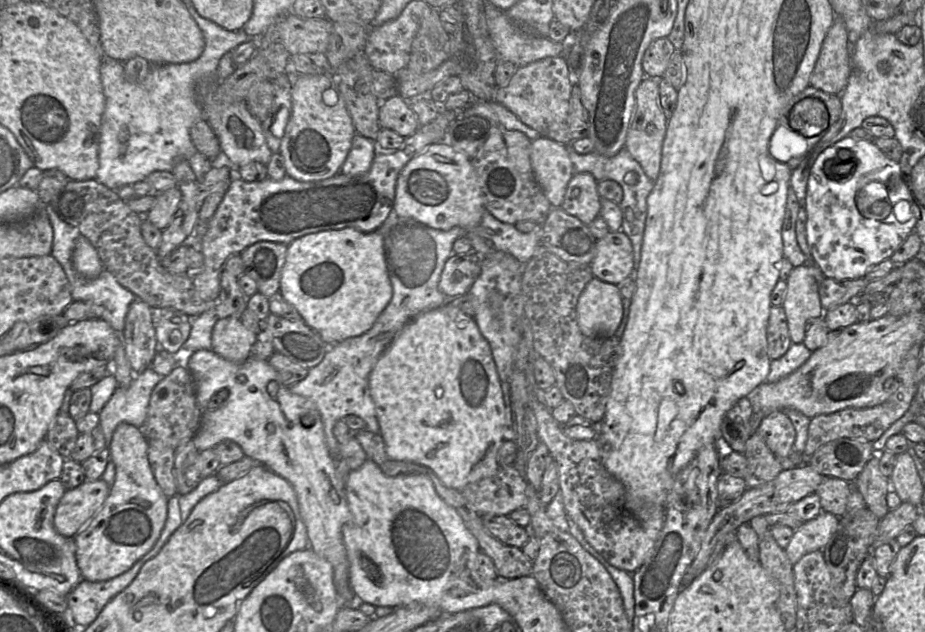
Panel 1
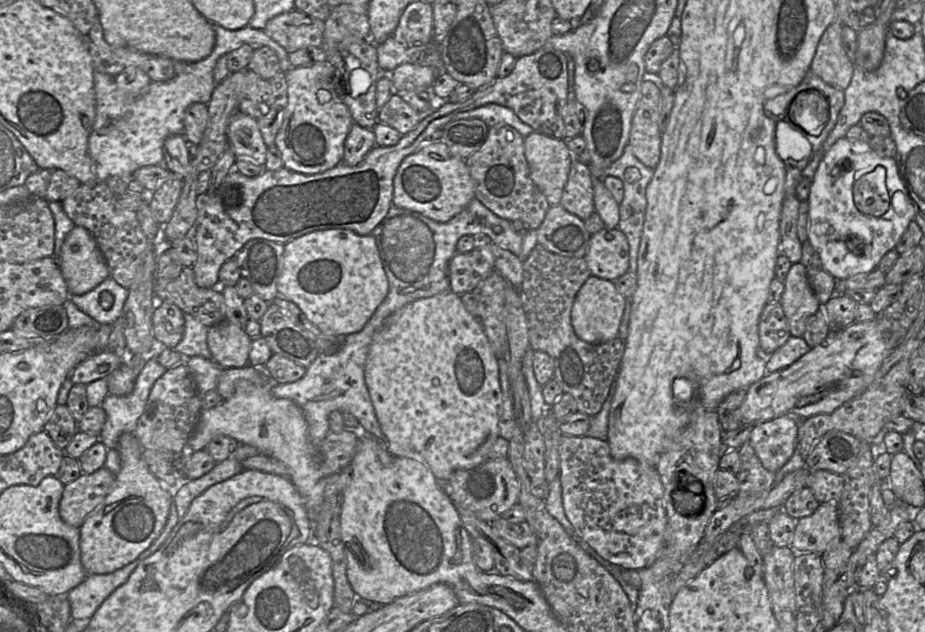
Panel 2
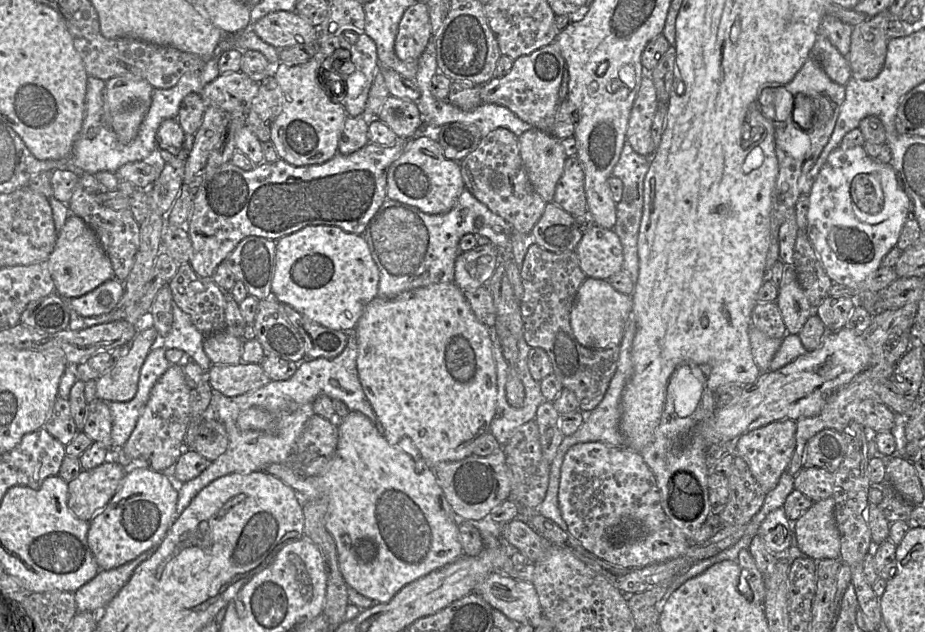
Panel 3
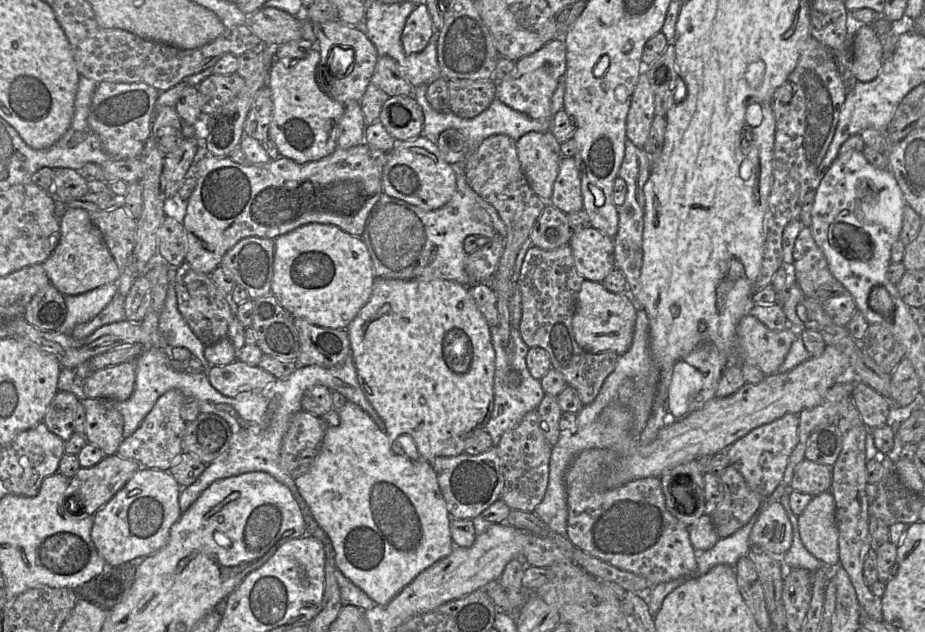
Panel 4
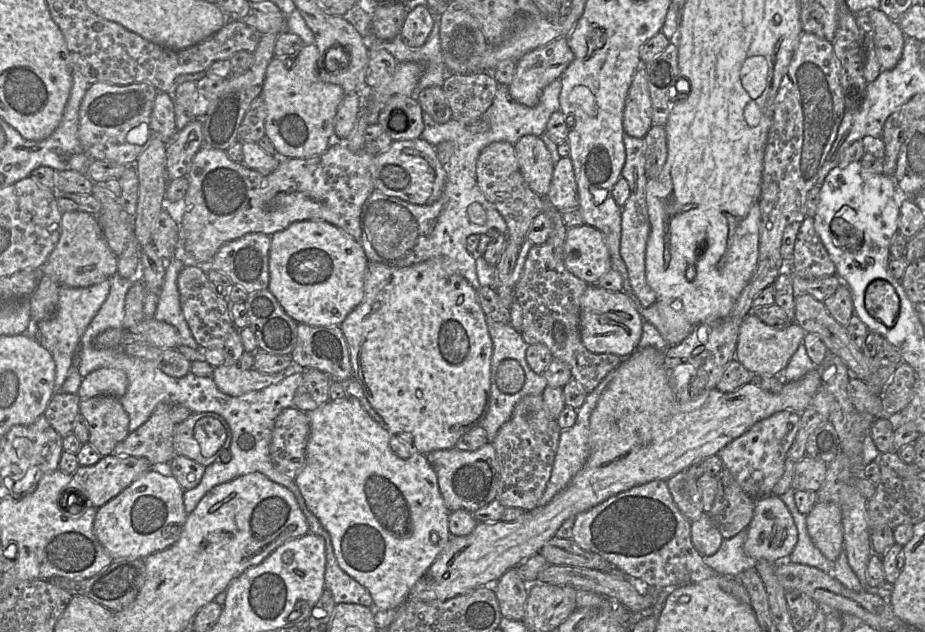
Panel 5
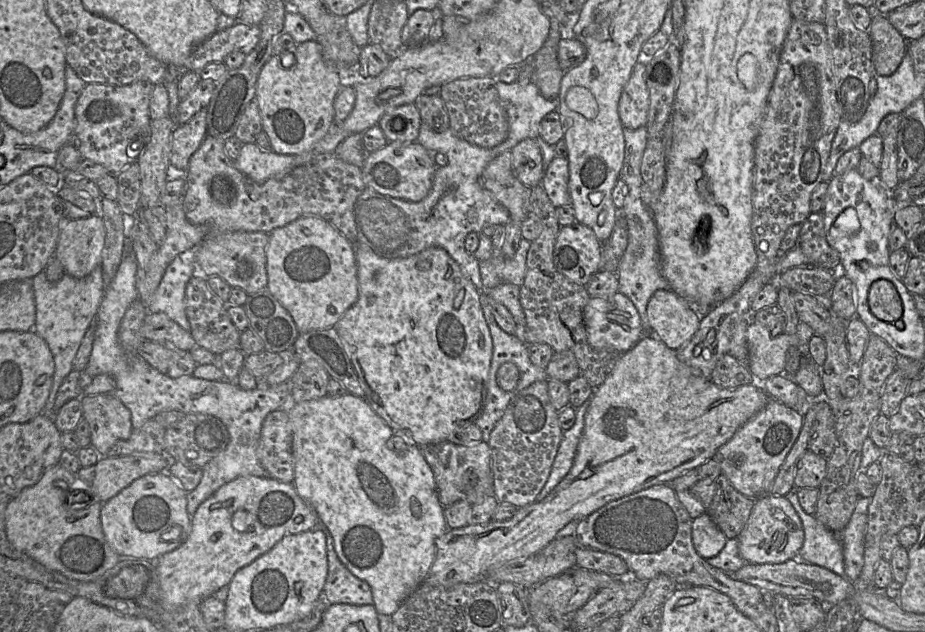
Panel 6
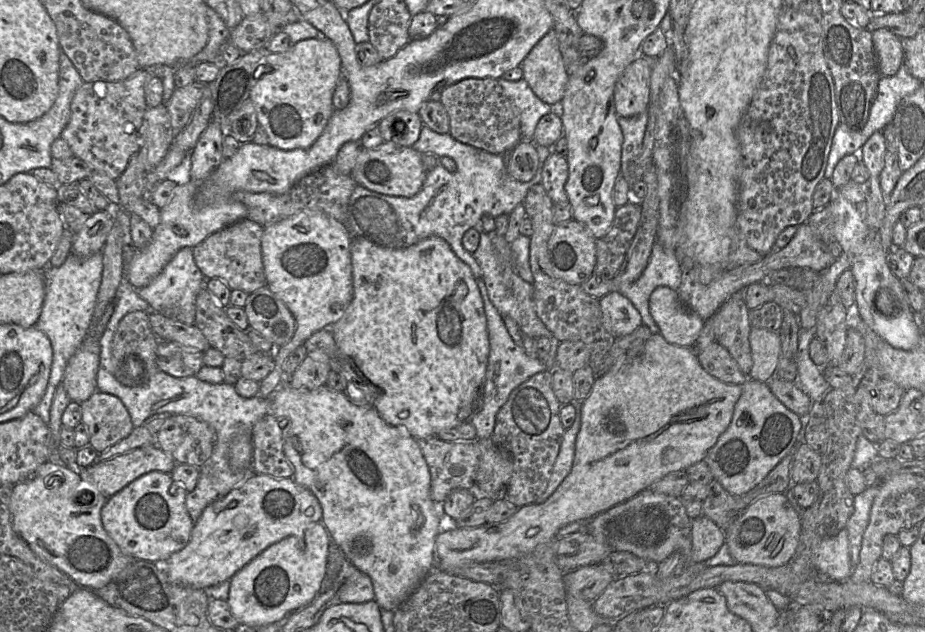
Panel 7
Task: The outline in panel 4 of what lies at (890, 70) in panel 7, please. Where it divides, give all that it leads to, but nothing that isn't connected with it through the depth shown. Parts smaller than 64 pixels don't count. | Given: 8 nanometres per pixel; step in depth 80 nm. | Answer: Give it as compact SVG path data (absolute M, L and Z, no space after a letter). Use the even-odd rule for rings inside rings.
M869 8L851 11L849 15L873 28L882 45L883 62L885 58L892 57L898 46L899 35L893 30L891 21Z

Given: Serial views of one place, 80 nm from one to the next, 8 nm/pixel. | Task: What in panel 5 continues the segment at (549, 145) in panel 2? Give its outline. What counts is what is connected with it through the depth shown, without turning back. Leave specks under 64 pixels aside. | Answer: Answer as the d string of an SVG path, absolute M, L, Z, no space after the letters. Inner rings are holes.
M524 135L514 148L523 178L535 193L546 197L555 163L544 141L536 135Z

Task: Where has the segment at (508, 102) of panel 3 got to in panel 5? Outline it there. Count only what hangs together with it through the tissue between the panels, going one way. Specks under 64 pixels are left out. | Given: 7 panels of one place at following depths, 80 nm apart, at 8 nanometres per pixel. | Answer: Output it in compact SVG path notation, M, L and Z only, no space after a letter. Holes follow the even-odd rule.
M565 36L556 38L546 45L526 53L516 62L513 79L508 85L511 97L526 106L536 106L544 88L554 80L559 79L573 59L574 54Z

